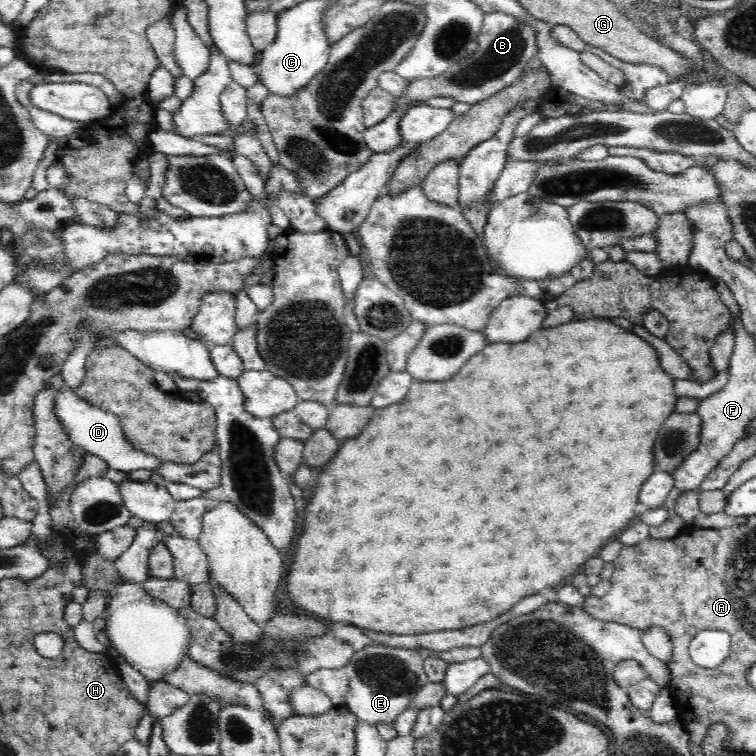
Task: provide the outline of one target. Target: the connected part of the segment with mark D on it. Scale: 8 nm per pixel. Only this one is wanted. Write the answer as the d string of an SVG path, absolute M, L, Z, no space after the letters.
M66 384L60 390L57 390L53 413L72 445L79 446L86 453L104 459L112 470L129 473L134 472L134 470L153 471L162 463L153 456L147 456L147 454L131 448L129 442L123 438L119 422L113 414L103 412L90 403L82 401L78 394L74 392L74 389Z

